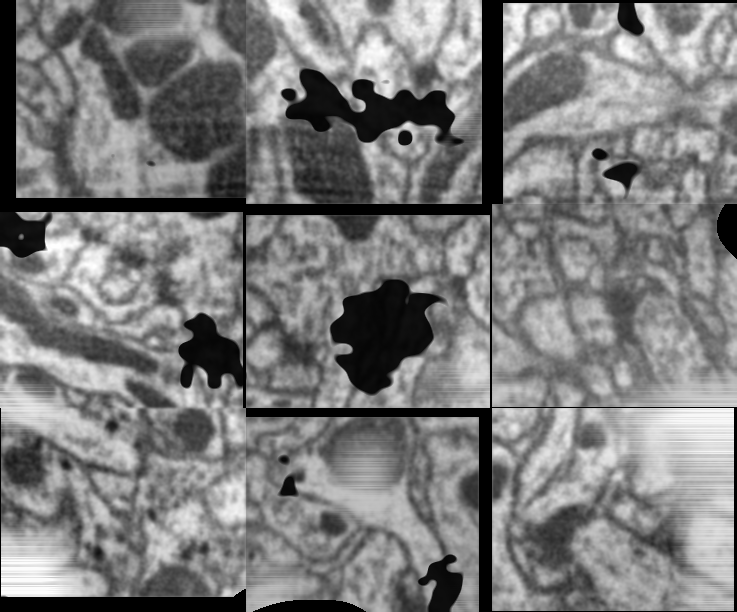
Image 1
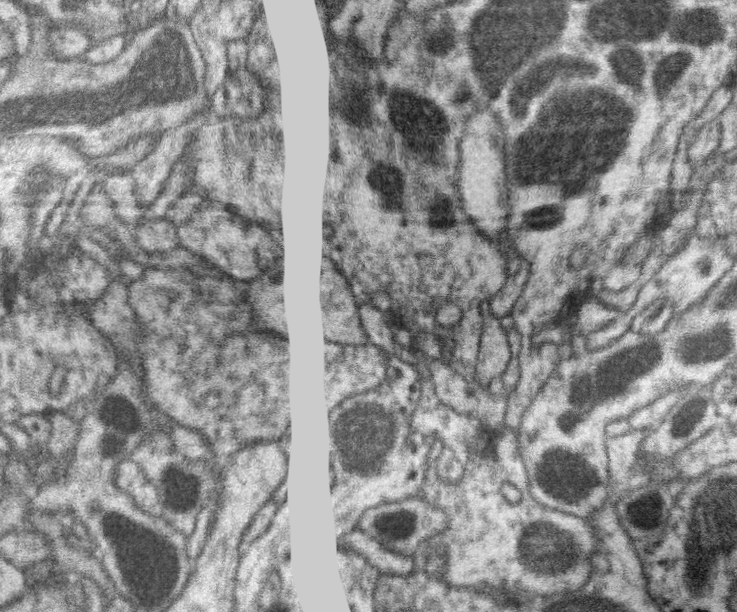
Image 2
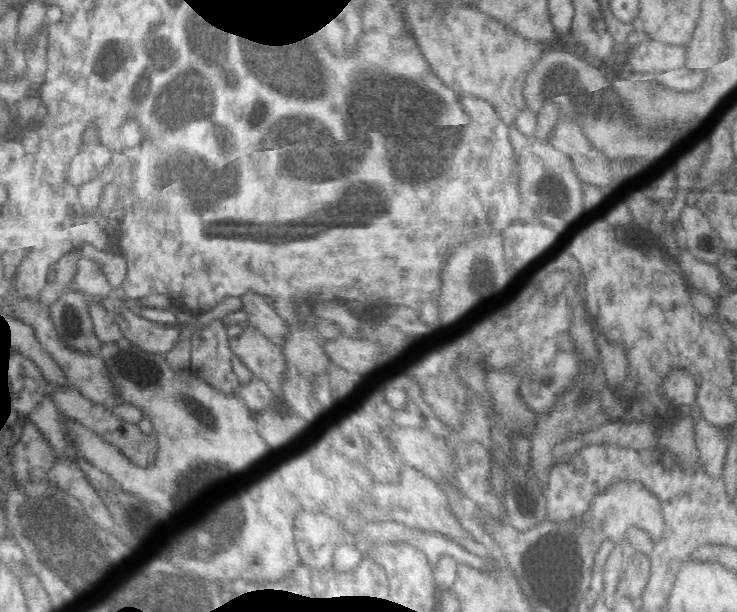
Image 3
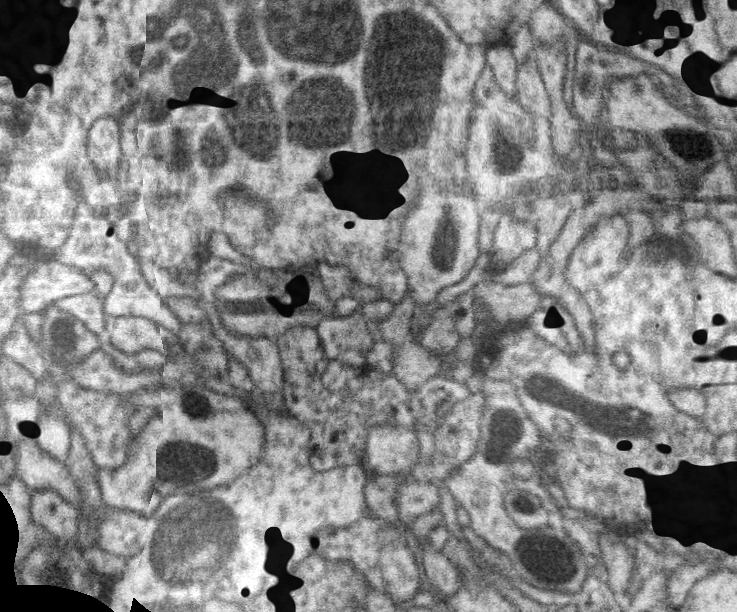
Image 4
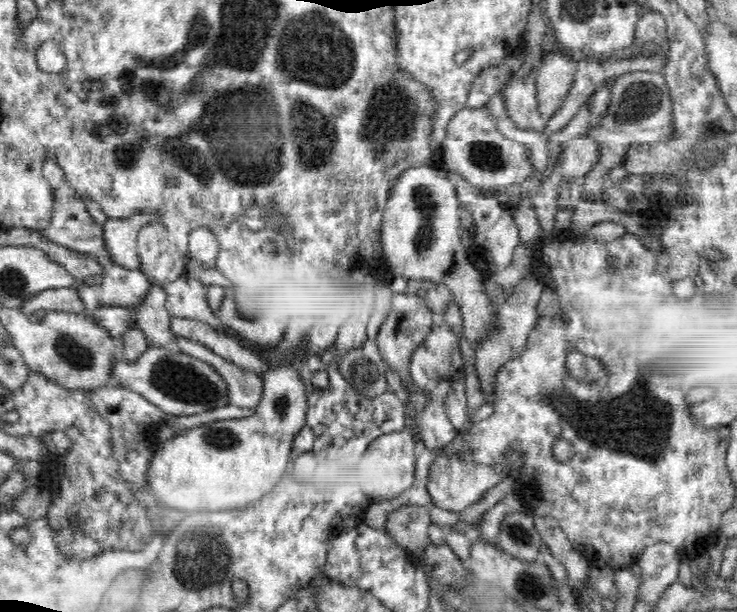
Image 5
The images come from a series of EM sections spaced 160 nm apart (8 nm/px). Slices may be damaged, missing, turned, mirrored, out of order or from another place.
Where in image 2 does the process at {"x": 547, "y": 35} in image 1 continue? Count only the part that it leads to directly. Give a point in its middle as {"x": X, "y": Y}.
{"x": 185, "y": 0}

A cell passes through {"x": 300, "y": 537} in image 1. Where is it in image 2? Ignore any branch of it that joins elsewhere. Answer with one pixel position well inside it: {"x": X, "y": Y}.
{"x": 400, "y": 527}

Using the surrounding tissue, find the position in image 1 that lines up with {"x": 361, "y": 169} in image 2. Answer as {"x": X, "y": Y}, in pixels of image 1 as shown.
{"x": 389, "y": 161}

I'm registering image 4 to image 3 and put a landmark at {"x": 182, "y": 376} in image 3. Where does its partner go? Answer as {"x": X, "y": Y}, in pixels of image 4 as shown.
{"x": 170, "y": 351}

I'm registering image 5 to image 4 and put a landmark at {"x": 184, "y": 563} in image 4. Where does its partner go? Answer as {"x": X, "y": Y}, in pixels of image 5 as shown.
{"x": 198, "y": 573}

